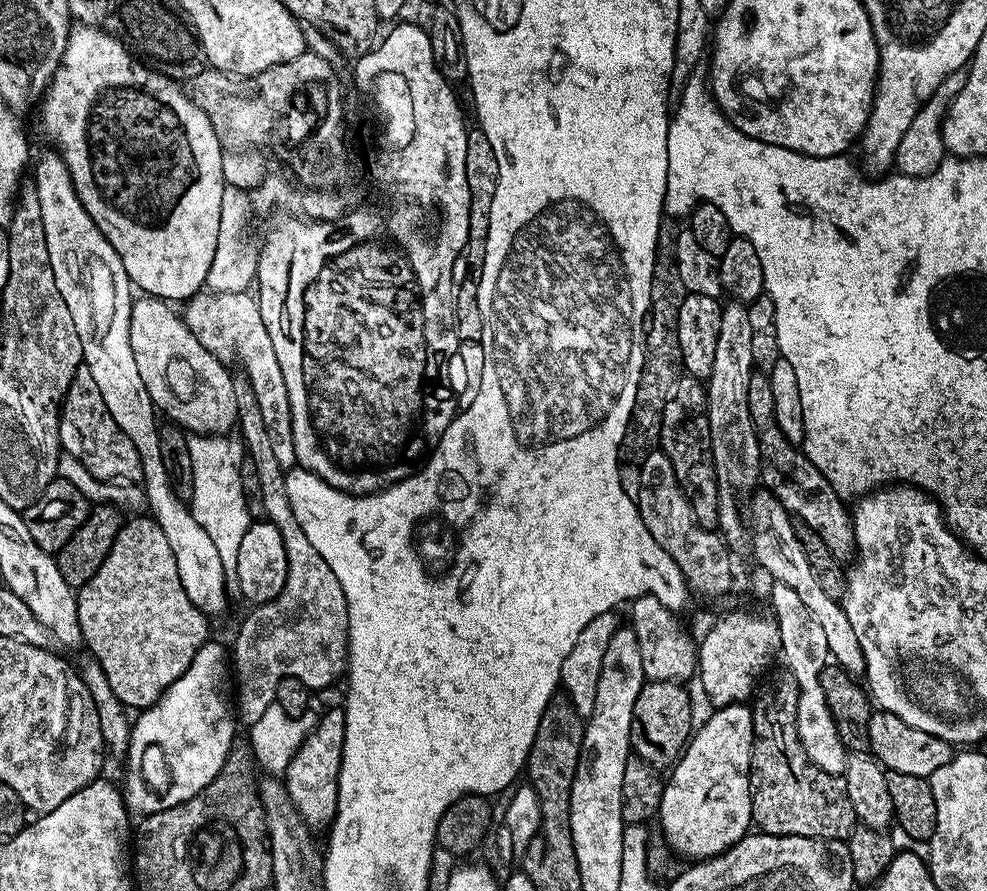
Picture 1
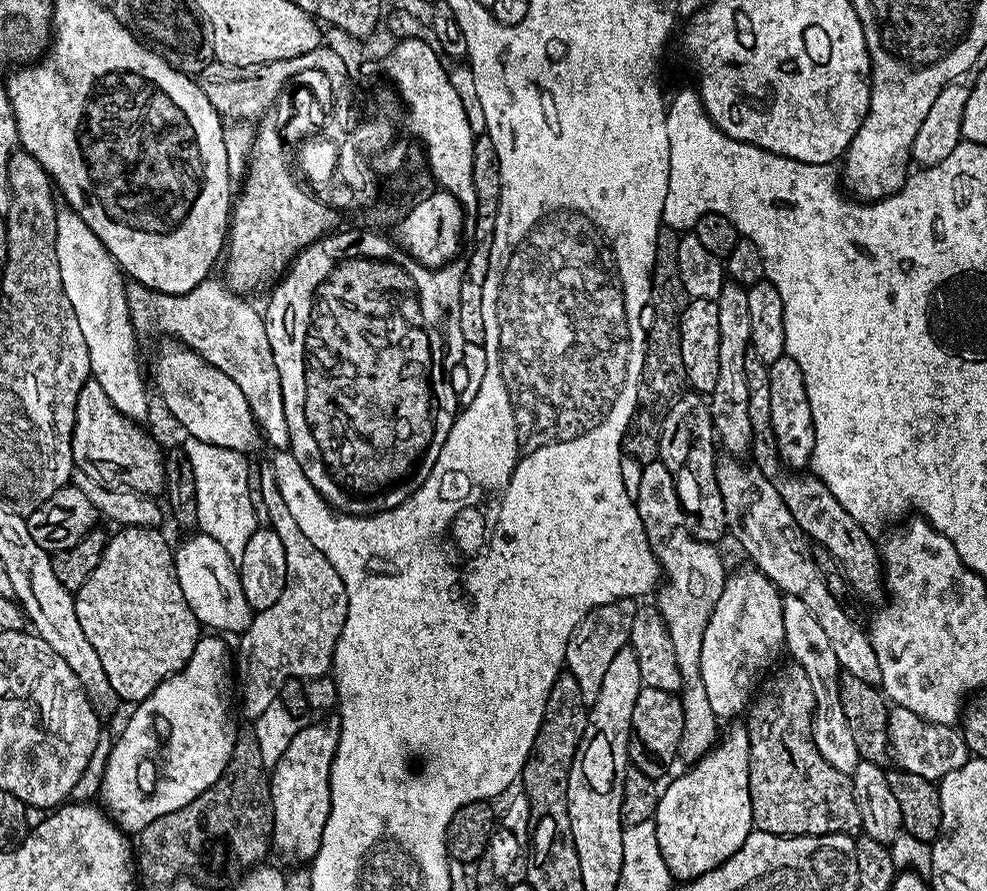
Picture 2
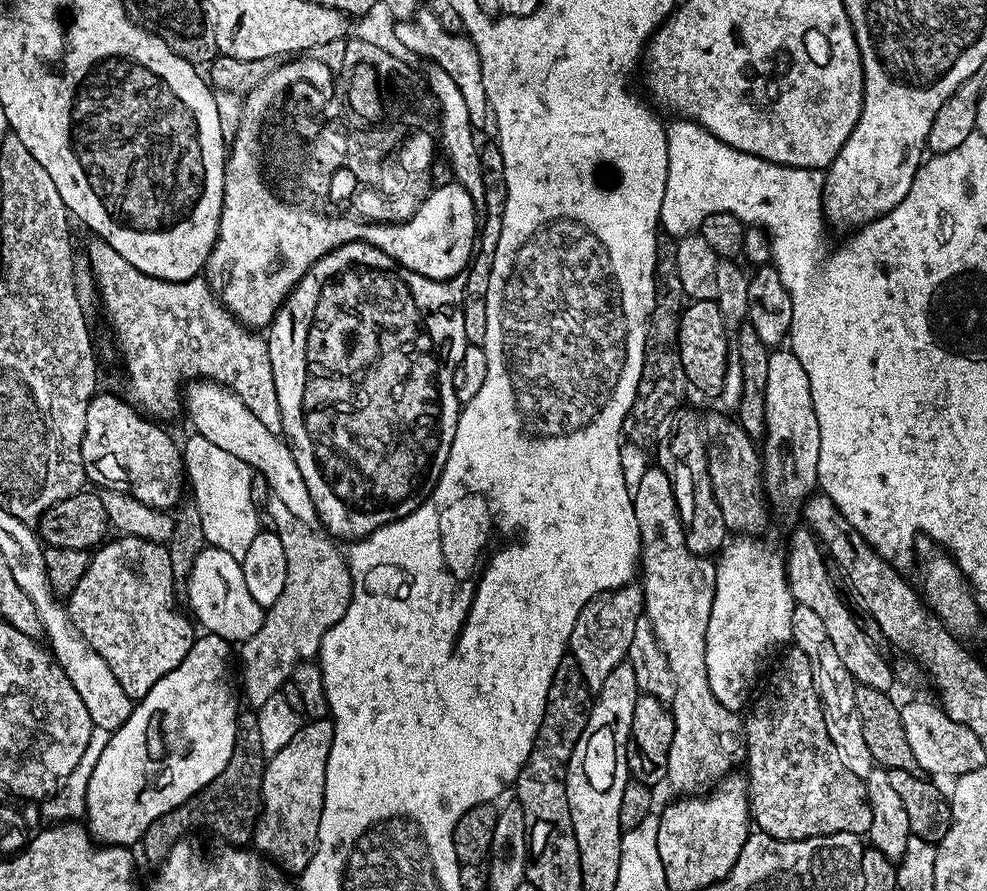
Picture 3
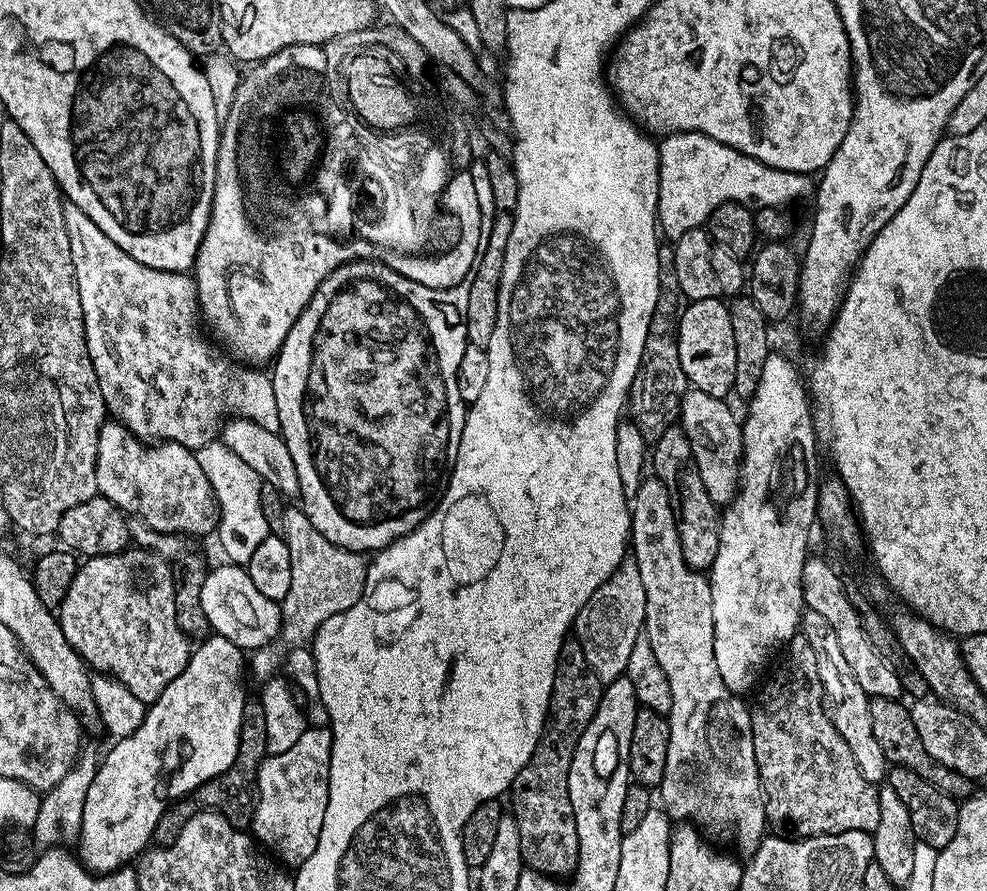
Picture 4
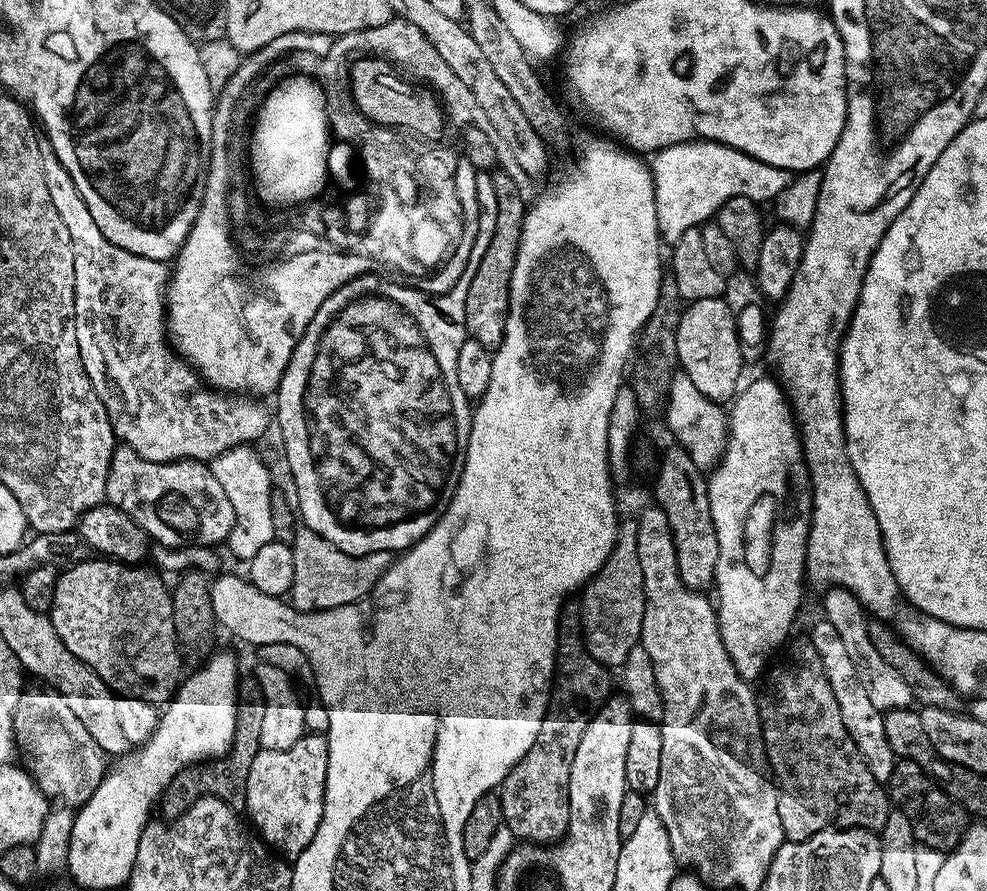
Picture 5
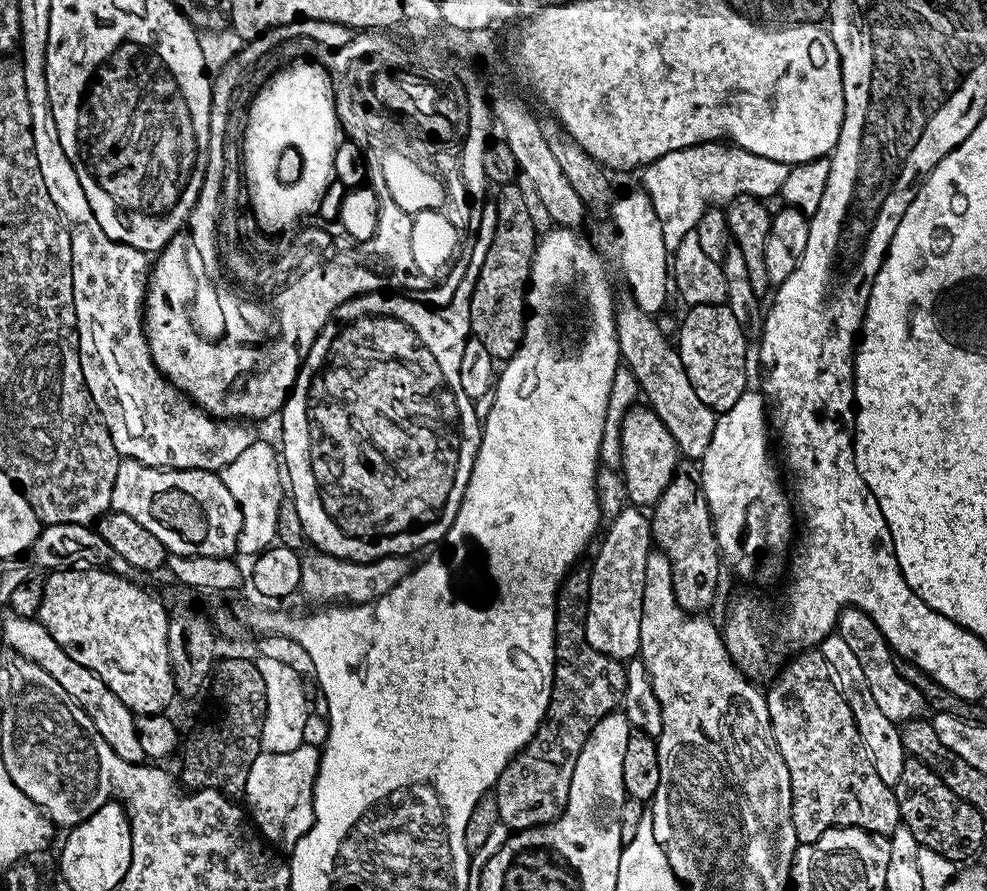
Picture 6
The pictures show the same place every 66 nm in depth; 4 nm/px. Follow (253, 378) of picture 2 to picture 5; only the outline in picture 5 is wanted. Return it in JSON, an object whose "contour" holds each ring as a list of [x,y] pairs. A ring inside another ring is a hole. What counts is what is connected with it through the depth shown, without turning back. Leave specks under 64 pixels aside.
{"contour":[[[46,142],[41,143],[40,153],[42,154],[42,170],[46,174],[46,190],[50,190],[50,202],[54,202],[54,210],[58,210],[62,222],[66,222],[66,230],[70,230],[70,238],[74,246],[74,294],[76,295],[74,310],[76,311],[76,337],[78,338],[78,350],[82,354],[82,366],[86,370],[86,374],[92,383],[92,389],[98,394],[102,406],[106,406],[106,414],[110,418],[112,433],[116,435],[117,441],[123,447],[133,448],[142,458],[159,464],[168,464],[172,460],[210,462],[215,456],[222,455],[226,450],[239,448],[249,442],[256,442],[252,440],[258,439],[267,430],[268,420],[270,424],[269,409],[267,412],[260,405],[263,403],[256,398],[241,398],[236,394],[227,396],[209,390],[202,383],[199,372],[195,371],[192,365],[181,359],[179,355],[174,354],[173,349],[170,347],[170,340],[166,335],[166,289],[170,279],[169,265],[162,260],[151,260],[150,258],[142,258],[138,254],[130,254],[130,250],[122,250],[111,244],[102,234],[102,230],[98,230],[94,218],[90,218],[90,210],[86,210],[86,202],[82,198],[82,194],[78,194],[78,188],[74,186],[74,180],[70,178],[68,171],[58,162],[58,158],[52,152],[52,147]]]}

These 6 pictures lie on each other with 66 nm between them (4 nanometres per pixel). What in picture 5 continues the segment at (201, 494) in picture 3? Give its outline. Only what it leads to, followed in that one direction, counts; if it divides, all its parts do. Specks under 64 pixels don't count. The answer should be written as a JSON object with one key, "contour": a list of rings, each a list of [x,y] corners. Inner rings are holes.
{"contour":[[[255,447],[231,448],[210,461],[214,478],[218,478],[222,490],[226,490],[226,498],[230,498],[230,506],[234,506],[234,526],[228,535],[226,548],[243,562],[252,560],[258,550],[277,535],[274,522],[270,519],[270,494],[274,491],[272,476],[252,448]]]}

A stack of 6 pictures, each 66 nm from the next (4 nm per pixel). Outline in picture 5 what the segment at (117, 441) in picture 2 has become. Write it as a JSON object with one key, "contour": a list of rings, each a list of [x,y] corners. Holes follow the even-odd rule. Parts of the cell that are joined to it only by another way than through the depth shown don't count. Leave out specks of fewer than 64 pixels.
{"contour":[[[117,447],[112,454],[110,470],[108,471],[106,500],[107,503],[112,504],[115,508],[122,509],[155,543],[165,544],[165,546],[170,548],[190,547],[192,545],[211,548],[213,546],[219,546],[218,544],[223,545],[227,541],[230,530],[234,526],[234,506],[230,506],[230,498],[226,498],[226,490],[222,490],[218,478],[214,478],[211,467],[207,463],[199,460],[172,460],[168,464],[159,464],[158,462],[150,462],[146,458],[142,458],[133,448]]]}

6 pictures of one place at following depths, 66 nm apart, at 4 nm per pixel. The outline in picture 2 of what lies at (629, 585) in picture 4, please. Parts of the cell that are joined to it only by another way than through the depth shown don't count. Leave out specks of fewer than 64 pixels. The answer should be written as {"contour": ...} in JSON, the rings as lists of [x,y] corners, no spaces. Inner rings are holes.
{"contour":[[[632,598],[603,604],[590,610],[586,618],[582,618],[580,625],[572,631],[572,637],[566,646],[564,663],[566,670],[578,680],[578,686],[582,688],[582,698],[590,706],[602,690],[602,678],[606,675],[606,669],[614,659],[614,654],[629,647],[630,626],[634,622],[637,607],[637,601]]]}

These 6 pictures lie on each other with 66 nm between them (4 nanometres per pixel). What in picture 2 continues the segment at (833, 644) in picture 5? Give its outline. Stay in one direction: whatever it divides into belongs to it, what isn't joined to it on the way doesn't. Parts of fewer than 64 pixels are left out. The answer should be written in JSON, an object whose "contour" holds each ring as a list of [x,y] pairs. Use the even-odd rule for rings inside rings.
{"contour":[[[784,596],[782,606],[782,630],[784,631],[784,648],[791,659],[806,670],[806,678],[810,678],[810,686],[816,692],[816,711],[812,721],[812,740],[818,746],[818,754],[834,766],[834,770],[853,773],[861,759],[858,746],[854,746],[854,734],[850,734],[850,724],[846,722],[846,714],[842,714],[840,701],[840,677],[842,669],[838,658],[834,658],[834,649],[830,647],[830,638],[826,638],[822,626],[818,626],[818,618],[810,614],[810,606],[797,596]]]}

